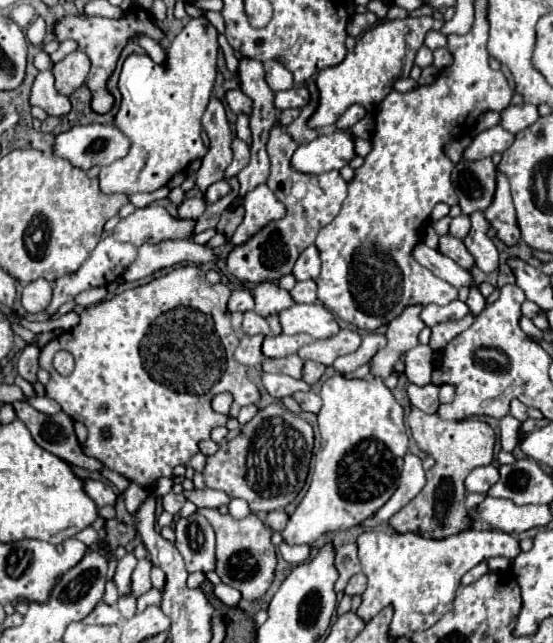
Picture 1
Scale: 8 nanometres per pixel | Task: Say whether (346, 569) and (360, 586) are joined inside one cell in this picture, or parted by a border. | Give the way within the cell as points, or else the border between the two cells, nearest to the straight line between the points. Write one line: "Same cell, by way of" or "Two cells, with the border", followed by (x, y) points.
Two cells, with the border (342, 595), (343, 591), (346, 589), (346, 586), (348, 585), (348, 582), (350, 581), (350, 578), (353, 578), (356, 574), (361, 573)

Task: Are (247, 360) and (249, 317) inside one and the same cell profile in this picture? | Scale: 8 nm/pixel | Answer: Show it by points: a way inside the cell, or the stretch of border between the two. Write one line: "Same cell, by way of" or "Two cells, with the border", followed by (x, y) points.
Two cells, with the border (241, 334), (250, 336), (256, 334), (263, 334), (265, 337)

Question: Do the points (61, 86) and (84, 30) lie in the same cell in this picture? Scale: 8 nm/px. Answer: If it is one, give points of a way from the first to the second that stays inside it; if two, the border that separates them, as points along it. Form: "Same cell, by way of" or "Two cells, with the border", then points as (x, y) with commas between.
Two cells, with the border (77, 49), (84, 52), (84, 54), (88, 56), (91, 62), (91, 70), (89, 76), (87, 77), (86, 83)

